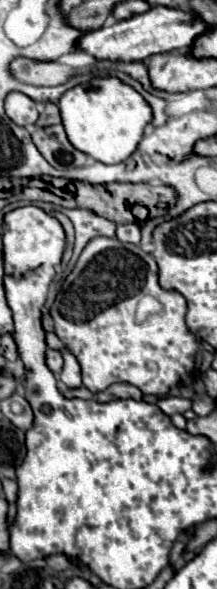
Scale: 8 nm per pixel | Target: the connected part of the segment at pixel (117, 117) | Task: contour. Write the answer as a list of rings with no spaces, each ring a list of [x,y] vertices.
[[[94,76],[64,92],[58,102],[62,124],[74,148],[104,164],[124,162],[140,144],[144,128],[152,122],[152,108],[132,86],[116,76]]]

